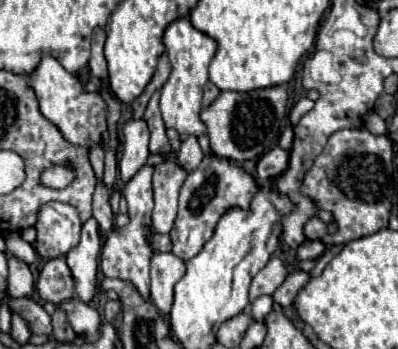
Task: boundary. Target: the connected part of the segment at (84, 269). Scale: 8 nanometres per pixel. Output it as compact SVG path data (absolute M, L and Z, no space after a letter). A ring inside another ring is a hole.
M91 217L83 223L81 241L73 247L65 261L71 269L71 277L75 281L75 297L89 303L97 291L97 265L101 255L101 235L97 221Z

